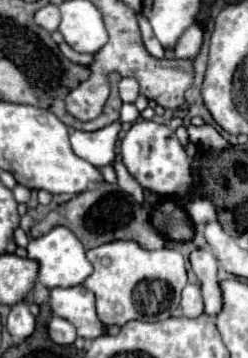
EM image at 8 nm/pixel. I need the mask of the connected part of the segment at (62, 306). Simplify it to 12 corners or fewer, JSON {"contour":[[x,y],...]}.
{"contour":[[84,286],[52,288],[50,308],[78,336],[106,334]]}

